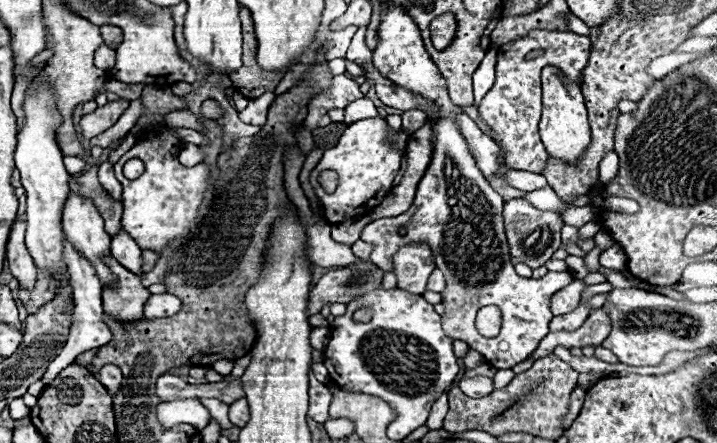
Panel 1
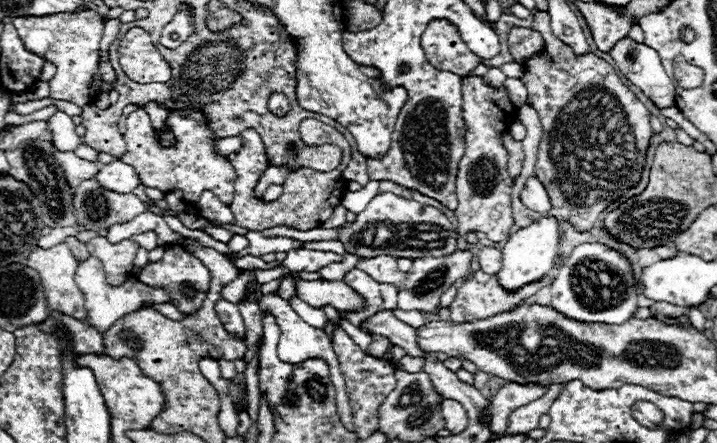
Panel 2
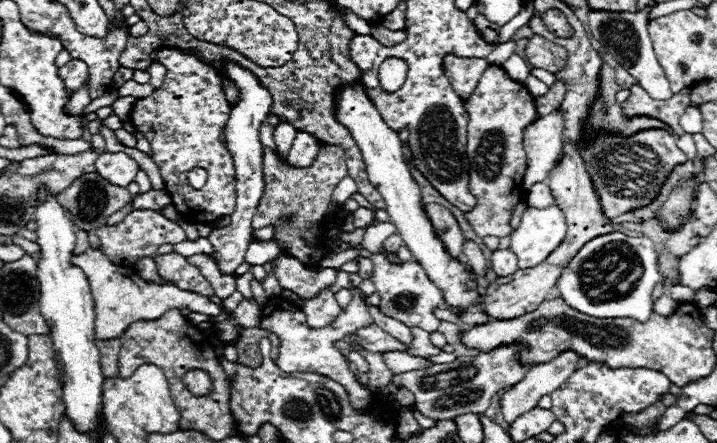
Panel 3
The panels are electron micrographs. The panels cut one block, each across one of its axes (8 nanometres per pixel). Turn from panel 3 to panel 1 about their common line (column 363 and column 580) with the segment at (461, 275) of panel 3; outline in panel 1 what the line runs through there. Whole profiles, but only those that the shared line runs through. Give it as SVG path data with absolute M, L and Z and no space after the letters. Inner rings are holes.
M544 66L542 68L542 118L540 118L540 136L550 156L562 158L564 162L574 162L582 150L590 144L590 126L586 120L586 106L582 90L572 82L560 68Z

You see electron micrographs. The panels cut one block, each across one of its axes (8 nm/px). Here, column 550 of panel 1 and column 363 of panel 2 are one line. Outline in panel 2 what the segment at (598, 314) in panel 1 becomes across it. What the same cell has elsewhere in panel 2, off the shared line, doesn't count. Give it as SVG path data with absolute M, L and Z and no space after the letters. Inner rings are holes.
M340 318L340 326L346 330L346 334L362 348L362 351L365 354L368 354L368 347L372 342L372 336L370 334L366 334L366 332L362 332L360 328L356 326L352 326L352 322L350 320L346 320L346 318Z

